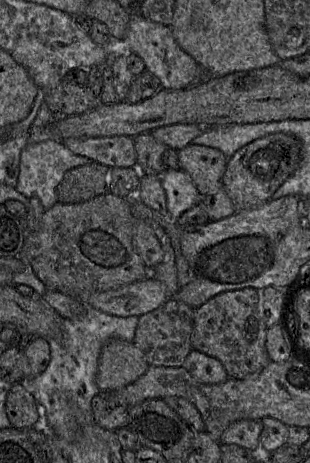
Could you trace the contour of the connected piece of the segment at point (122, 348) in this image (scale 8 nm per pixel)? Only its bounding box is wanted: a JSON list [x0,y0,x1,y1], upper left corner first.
[96,339,149,392]

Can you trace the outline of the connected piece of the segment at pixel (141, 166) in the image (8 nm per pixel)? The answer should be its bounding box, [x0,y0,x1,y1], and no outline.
[132,132,168,175]

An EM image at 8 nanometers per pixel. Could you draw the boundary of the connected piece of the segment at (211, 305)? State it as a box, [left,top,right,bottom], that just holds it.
[192,288,271,378]

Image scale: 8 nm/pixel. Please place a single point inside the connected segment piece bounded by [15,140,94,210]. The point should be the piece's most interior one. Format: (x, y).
(43, 164)

